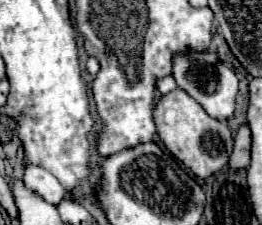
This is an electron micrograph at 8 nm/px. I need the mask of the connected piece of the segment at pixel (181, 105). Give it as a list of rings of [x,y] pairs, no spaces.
[[[177,87],[175,91],[167,95],[161,95],[153,111],[153,119],[155,119],[157,135],[161,143],[177,159],[181,159],[197,177],[209,177],[227,165],[231,145],[233,145],[233,137],[227,123],[221,123],[209,117],[205,109],[191,95],[187,95],[187,91],[183,91],[181,87]]]

